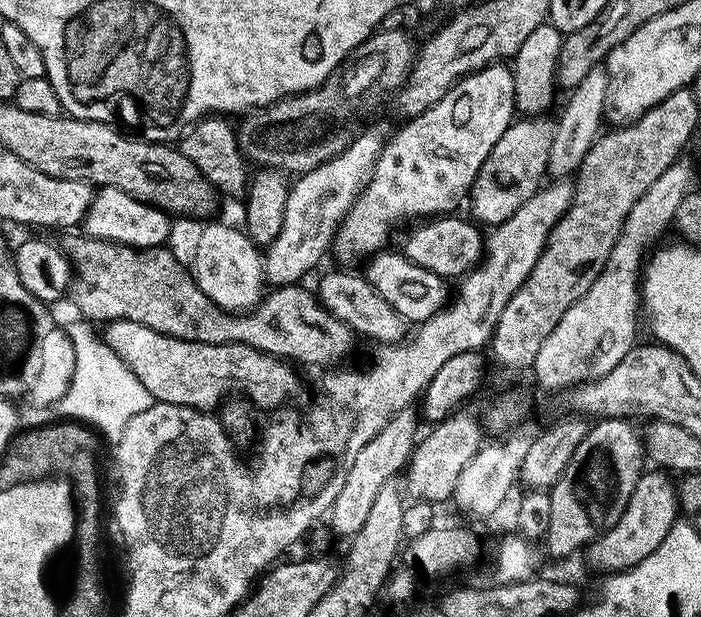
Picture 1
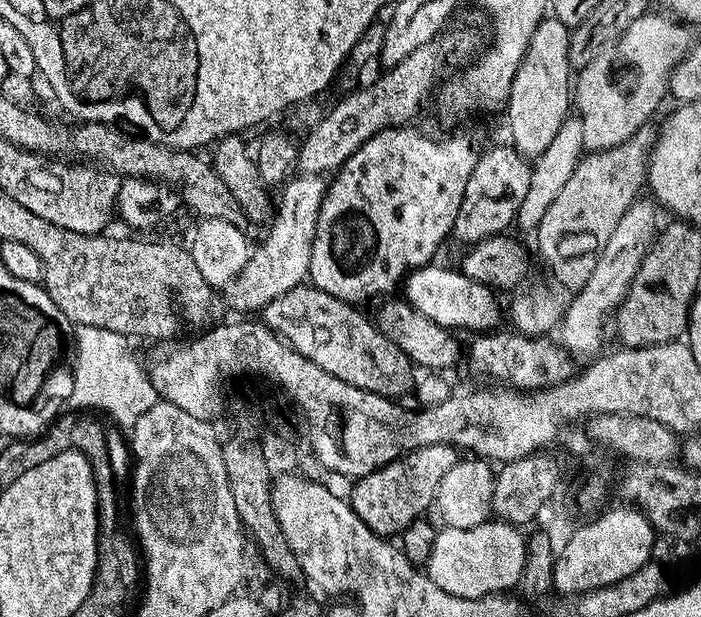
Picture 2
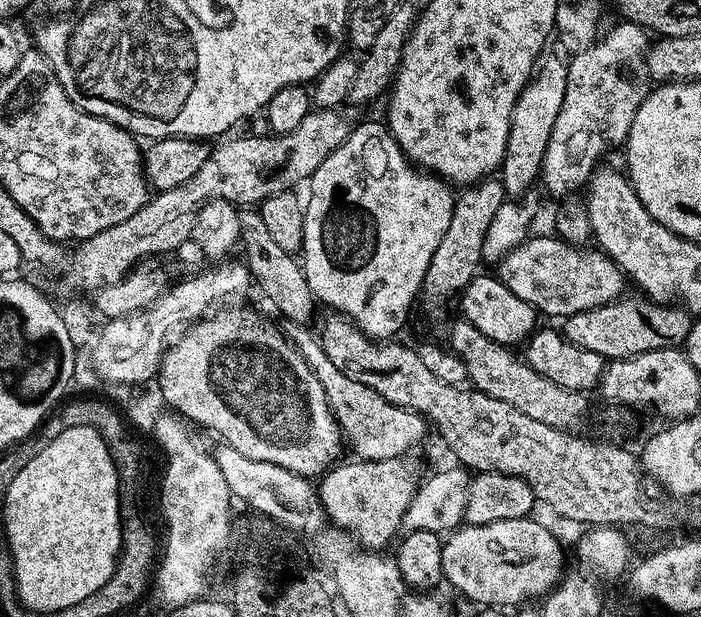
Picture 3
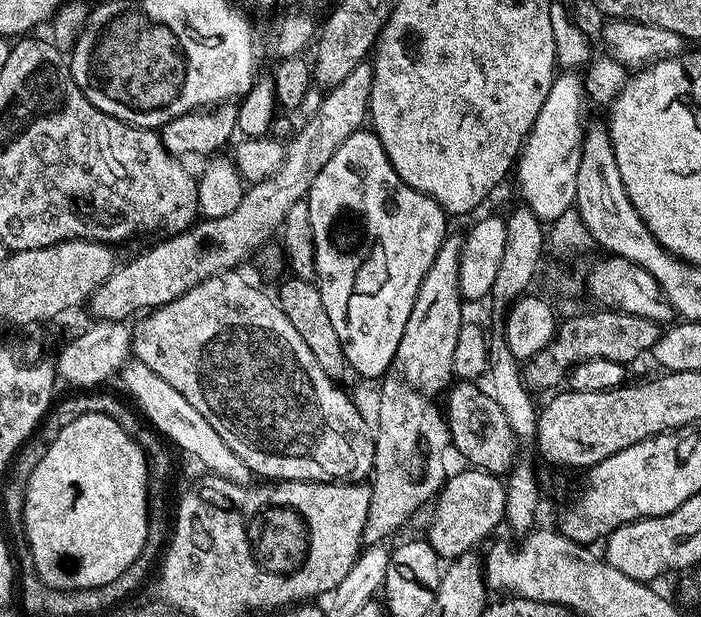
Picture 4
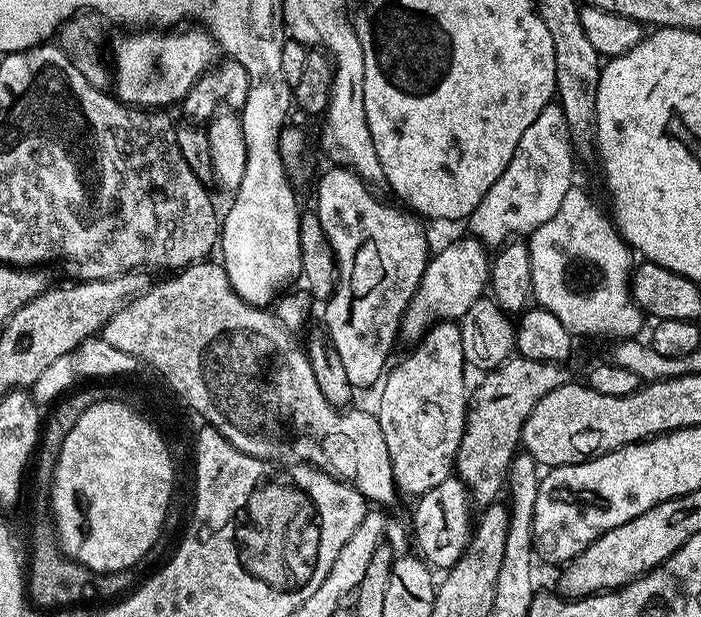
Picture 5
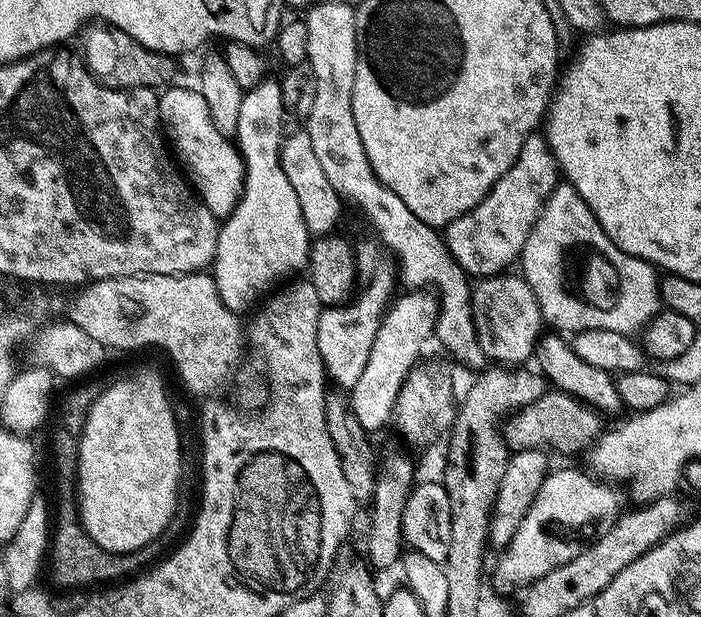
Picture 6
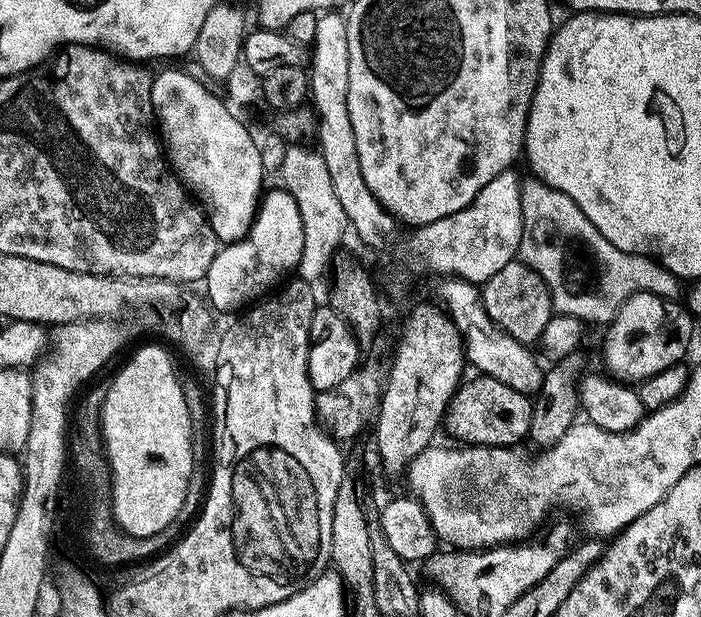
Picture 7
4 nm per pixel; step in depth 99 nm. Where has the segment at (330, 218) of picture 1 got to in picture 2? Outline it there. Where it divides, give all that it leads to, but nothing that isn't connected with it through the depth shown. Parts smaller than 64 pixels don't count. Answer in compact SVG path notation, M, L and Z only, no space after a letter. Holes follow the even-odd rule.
M297 175L283 185L278 207L271 219L268 237L260 245L251 249L246 266L227 285L228 300L240 314L256 314L274 298L282 298L290 290L301 287L308 280L310 270L310 250L314 246L314 230L318 220L318 210L324 201L326 180L324 176Z

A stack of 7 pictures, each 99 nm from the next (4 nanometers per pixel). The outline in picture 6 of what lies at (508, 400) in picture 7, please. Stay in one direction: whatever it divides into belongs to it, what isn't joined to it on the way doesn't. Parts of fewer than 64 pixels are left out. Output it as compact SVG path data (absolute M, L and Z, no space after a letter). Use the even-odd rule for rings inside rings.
M559 390L545 391L542 398L530 402L524 408L519 408L503 421L502 431L504 440L512 452L534 450L535 448L547 449L552 444L551 451L580 452L592 447L602 431L601 413L595 408L589 408L576 396Z

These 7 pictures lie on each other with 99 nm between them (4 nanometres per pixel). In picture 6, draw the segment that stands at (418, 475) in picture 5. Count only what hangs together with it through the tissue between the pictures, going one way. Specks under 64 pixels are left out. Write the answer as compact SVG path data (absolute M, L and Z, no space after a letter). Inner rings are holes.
M432 360L421 362L412 369L398 394L394 428L397 428L406 439L418 447L424 448L436 439L443 437L452 427L456 418L458 396L452 393L452 372L444 364Z

